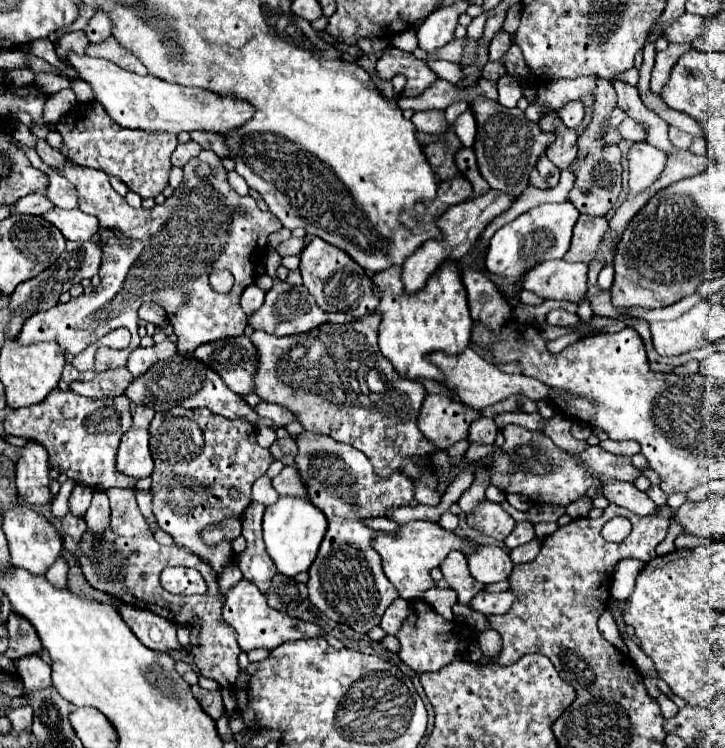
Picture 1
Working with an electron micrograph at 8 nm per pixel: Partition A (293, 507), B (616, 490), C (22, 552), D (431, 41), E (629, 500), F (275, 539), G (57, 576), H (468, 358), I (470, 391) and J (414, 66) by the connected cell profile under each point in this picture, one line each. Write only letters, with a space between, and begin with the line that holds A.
A F
B E
C
D
G
H I
J

